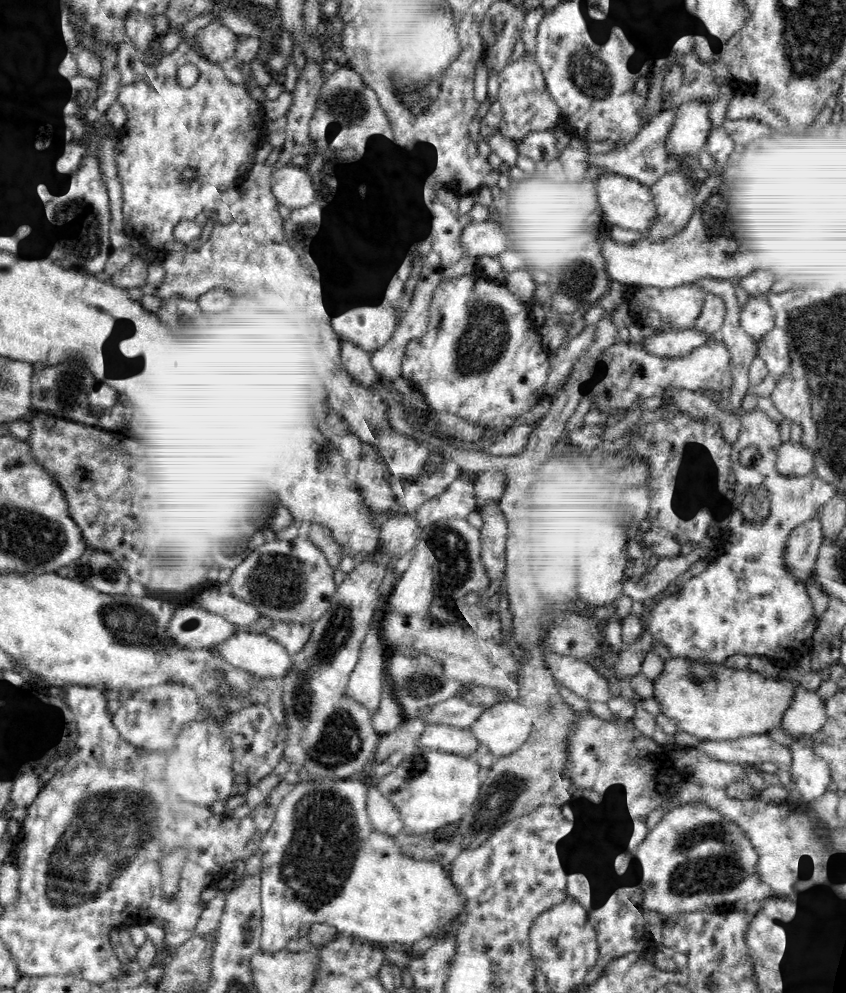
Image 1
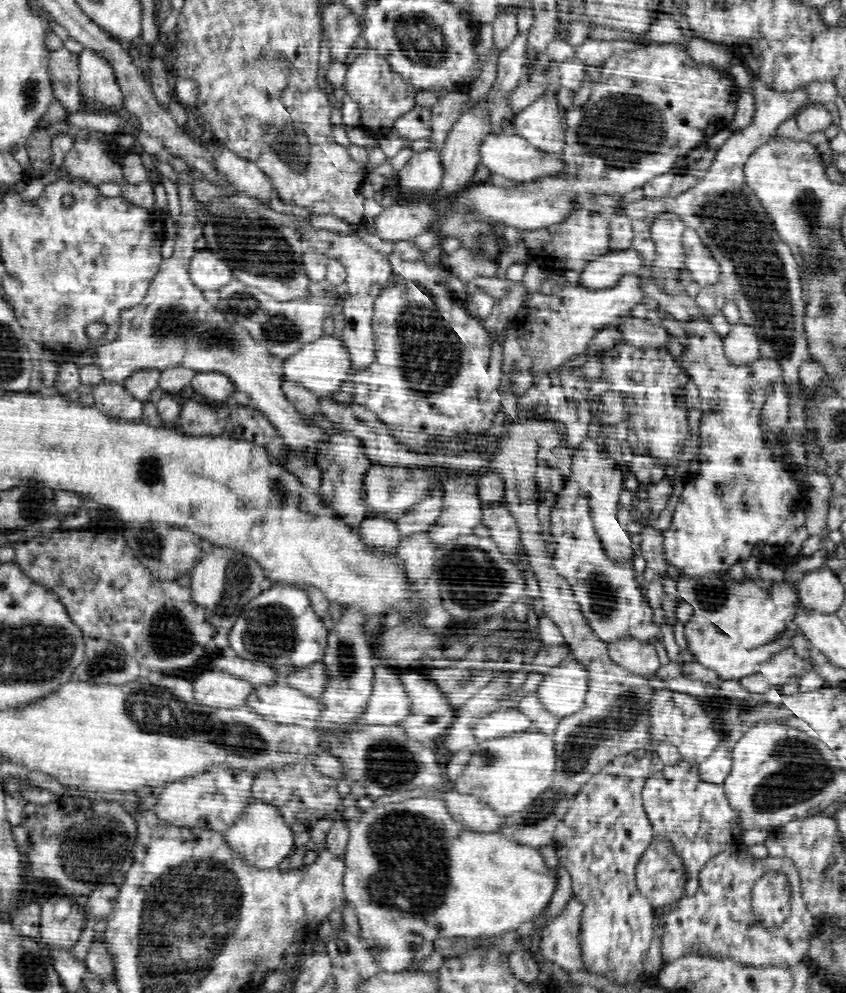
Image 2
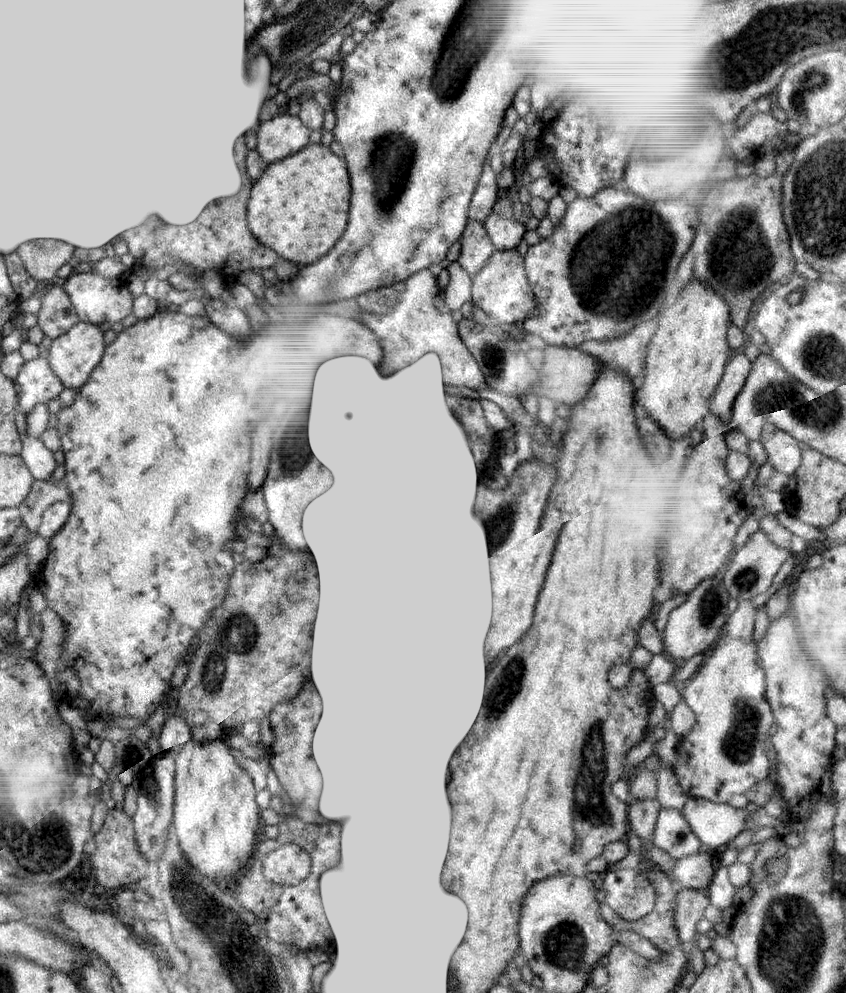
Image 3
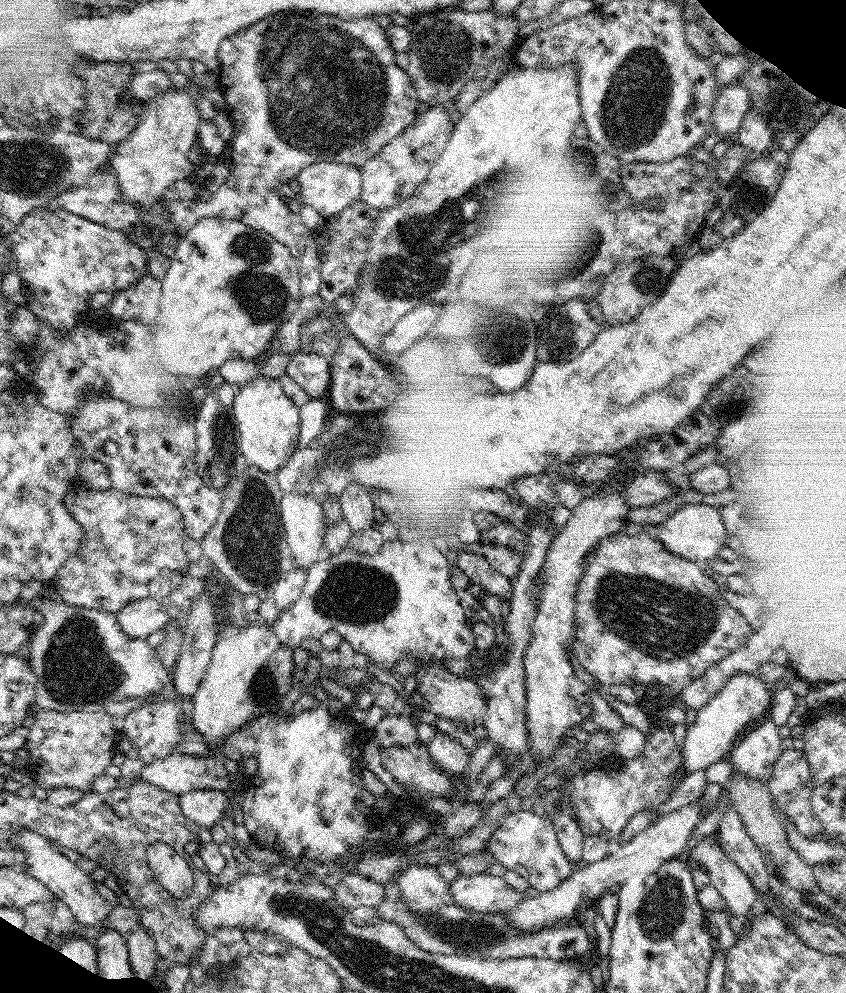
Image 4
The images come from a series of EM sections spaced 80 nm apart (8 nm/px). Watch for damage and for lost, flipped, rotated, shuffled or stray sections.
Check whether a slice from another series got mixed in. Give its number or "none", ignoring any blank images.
3

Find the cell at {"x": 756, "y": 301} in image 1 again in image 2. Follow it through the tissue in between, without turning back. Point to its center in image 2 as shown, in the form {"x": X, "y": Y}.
{"x": 667, "y": 231}

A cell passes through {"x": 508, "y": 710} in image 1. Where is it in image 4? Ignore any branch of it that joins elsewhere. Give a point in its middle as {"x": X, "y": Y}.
{"x": 303, "y": 519}

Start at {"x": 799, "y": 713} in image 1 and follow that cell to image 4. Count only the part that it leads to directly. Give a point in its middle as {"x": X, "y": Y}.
{"x": 203, "y": 809}

